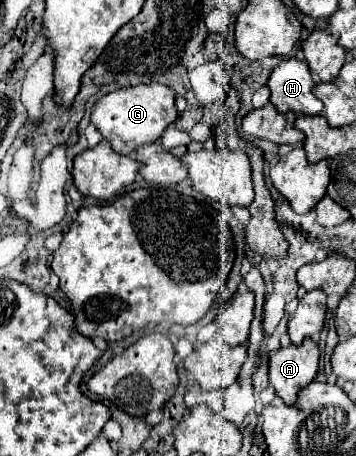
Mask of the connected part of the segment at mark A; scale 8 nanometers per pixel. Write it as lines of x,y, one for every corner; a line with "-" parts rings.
305,338
301,346
279,348
269,354
269,382
285,404
293,406
303,386
315,380
319,370
319,348

